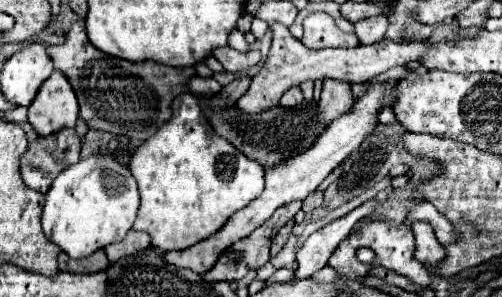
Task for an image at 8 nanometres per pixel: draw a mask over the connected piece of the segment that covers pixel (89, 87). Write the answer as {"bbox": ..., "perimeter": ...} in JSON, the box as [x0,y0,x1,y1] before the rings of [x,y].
{"bbox":[48,24,196,140],"perimeter":[[[78,24],[70,26],[64,44],[48,48],[48,56],[52,58],[54,68],[72,82],[80,104],[80,118],[90,130],[124,134],[136,140],[150,138],[168,122],[172,100],[188,92],[188,80],[196,76],[192,66],[172,68],[156,62],[128,62],[108,56],[90,44],[84,28]]]}

